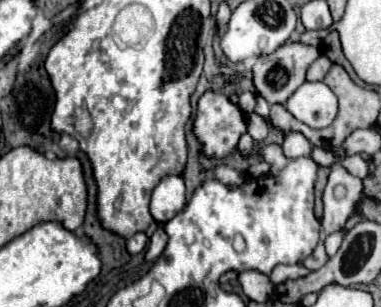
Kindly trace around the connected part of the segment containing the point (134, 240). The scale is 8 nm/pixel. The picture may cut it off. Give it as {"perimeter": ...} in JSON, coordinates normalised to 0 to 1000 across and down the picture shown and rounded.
{"perimeter":[[[360,759],[360,765],[349,765],[349,772],[333,785],[333,818],[339,818],[344,831],[370,824],[370,818],[381,811],[386,785],[391,785],[391,772],[386,772],[381,759]]]}

